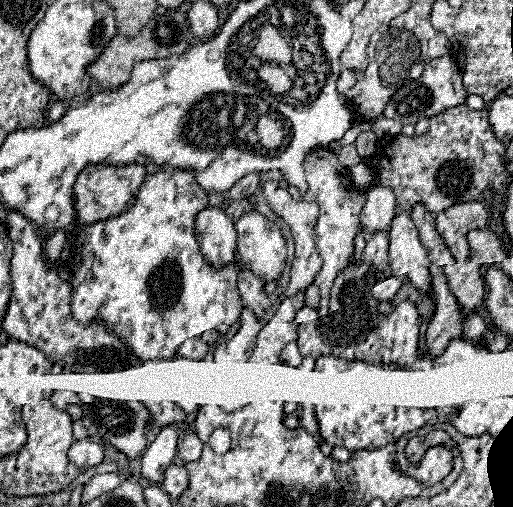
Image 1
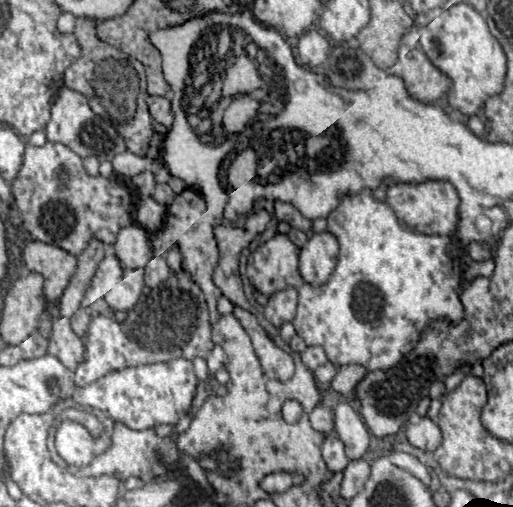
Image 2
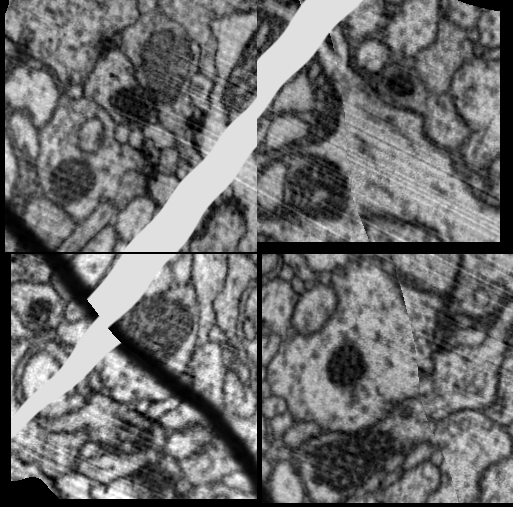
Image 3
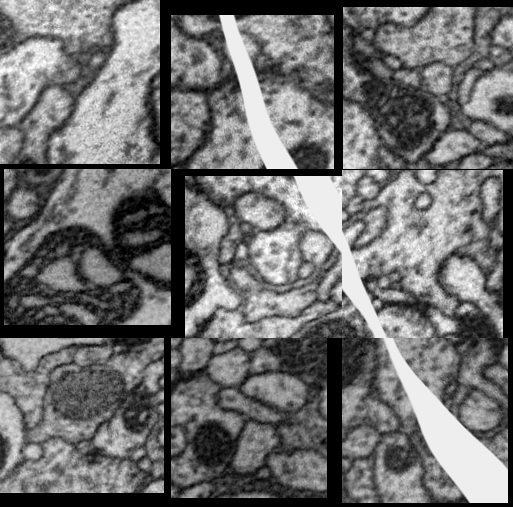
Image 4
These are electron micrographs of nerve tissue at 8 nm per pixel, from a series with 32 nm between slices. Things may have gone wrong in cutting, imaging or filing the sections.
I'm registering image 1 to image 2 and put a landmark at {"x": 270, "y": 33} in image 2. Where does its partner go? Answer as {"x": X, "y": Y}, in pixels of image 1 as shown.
{"x": 244, "y": 3}

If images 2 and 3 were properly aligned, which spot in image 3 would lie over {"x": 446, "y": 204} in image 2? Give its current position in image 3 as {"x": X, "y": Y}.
{"x": 448, "y": 266}

